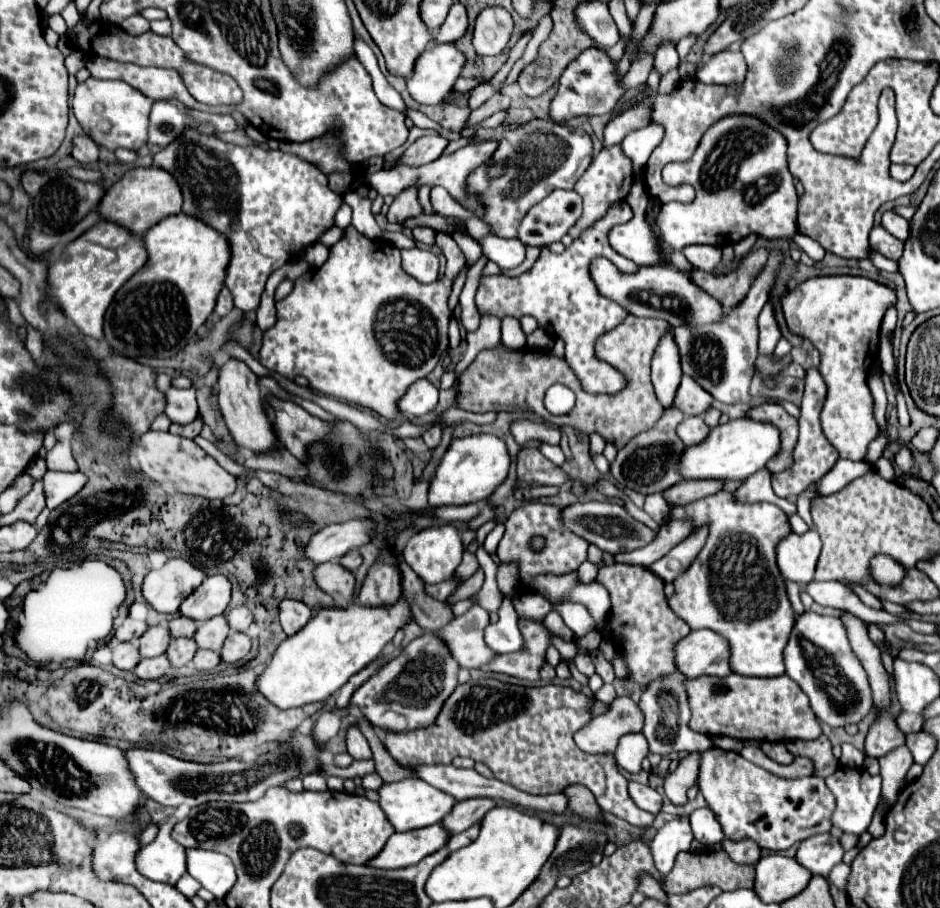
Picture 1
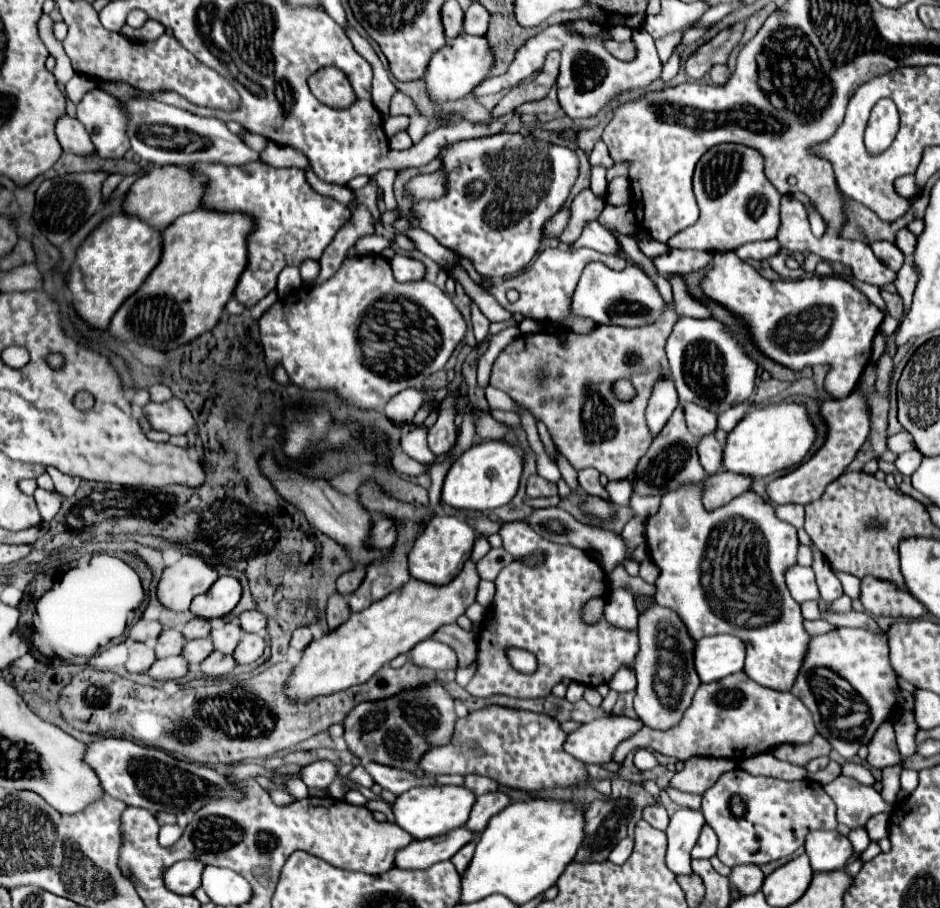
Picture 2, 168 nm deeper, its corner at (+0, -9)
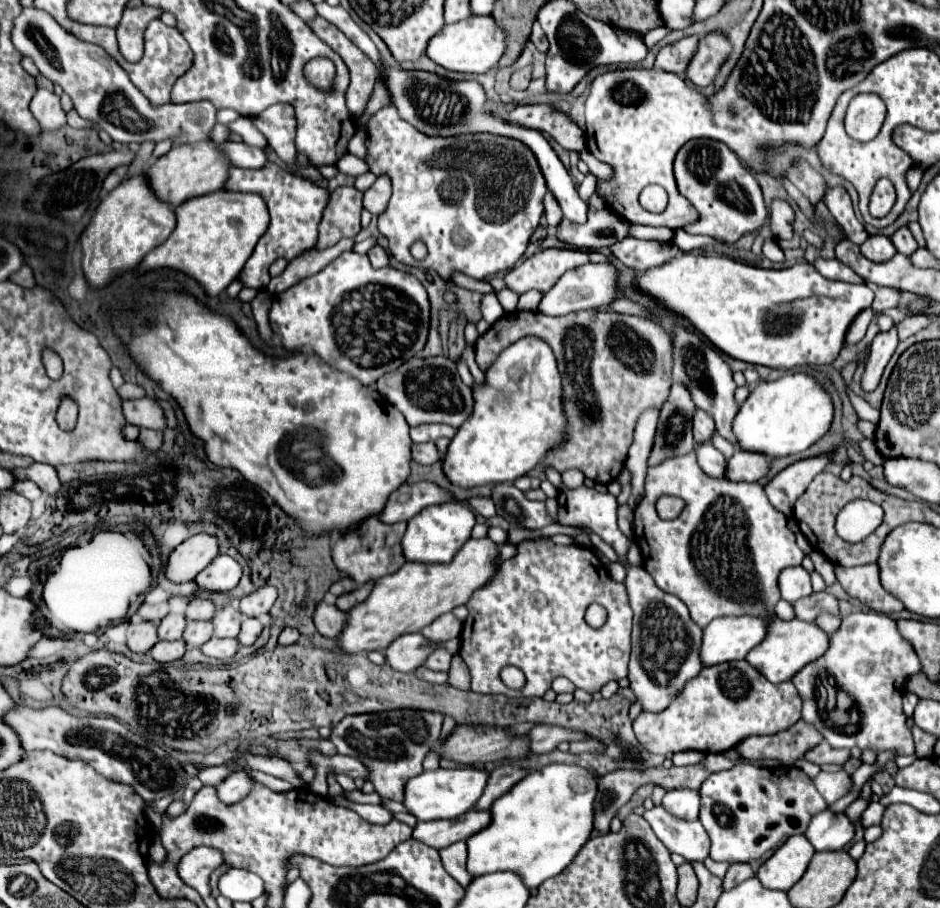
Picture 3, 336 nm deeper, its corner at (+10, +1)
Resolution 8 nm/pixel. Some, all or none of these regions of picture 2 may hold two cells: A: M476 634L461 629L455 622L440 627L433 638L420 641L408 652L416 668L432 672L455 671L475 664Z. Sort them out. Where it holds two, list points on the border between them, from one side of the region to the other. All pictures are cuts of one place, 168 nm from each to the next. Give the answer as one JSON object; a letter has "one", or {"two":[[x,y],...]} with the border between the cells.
{"A":{"two":[[433,638],[444,642],[455,652],[458,668]]}}

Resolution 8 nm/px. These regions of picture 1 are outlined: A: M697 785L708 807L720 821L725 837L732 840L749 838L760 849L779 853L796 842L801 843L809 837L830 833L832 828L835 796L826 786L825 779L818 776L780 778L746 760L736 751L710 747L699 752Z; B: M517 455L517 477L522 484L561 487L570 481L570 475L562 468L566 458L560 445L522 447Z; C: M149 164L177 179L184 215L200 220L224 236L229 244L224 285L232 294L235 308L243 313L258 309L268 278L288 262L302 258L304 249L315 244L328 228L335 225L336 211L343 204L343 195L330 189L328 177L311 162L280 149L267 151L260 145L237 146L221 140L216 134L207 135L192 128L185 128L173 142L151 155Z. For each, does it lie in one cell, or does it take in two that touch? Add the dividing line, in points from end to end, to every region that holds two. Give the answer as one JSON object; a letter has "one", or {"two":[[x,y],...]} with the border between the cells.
{"A":"one","B":{"two":[[539,448],[539,451],[544,456],[561,467]]},"C":"one"}

